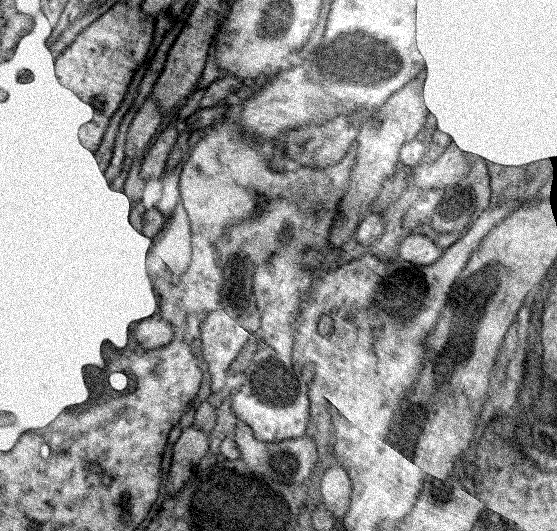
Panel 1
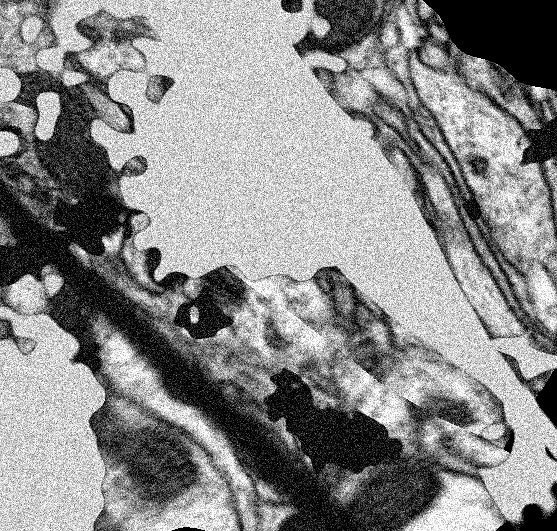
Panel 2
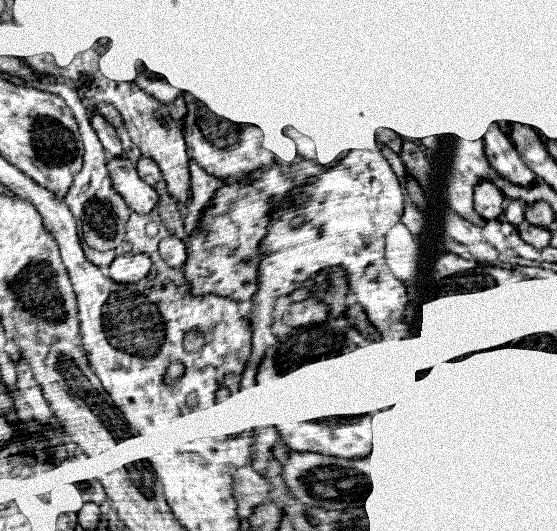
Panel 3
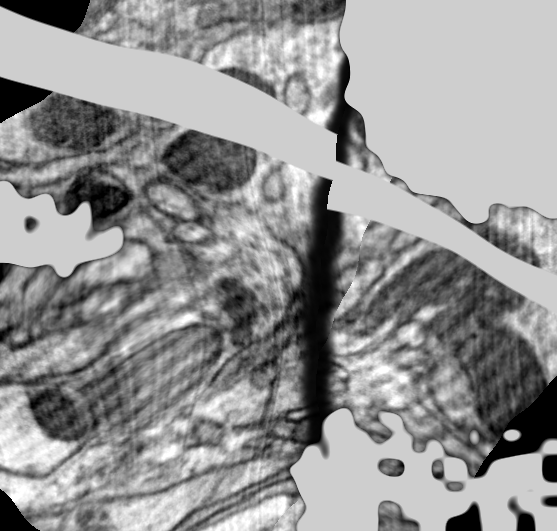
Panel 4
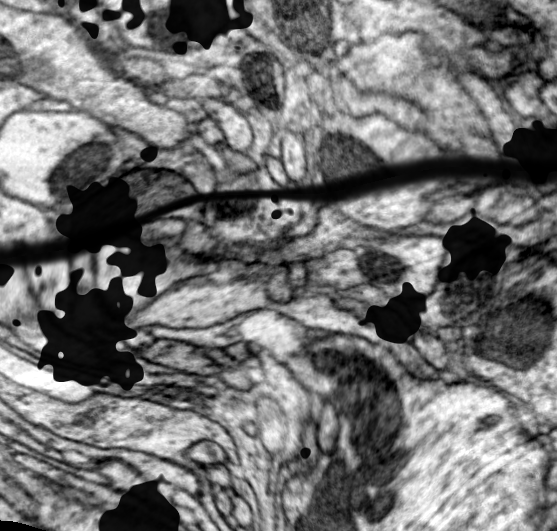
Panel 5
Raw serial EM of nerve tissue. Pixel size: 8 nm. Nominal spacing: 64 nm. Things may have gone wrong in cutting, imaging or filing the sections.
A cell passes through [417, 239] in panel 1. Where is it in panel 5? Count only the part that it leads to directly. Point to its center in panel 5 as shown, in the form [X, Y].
[294, 162]

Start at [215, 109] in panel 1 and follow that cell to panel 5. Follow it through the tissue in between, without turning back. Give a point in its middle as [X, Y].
[141, 339]

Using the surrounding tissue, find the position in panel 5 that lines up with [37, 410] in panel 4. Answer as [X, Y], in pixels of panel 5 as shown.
[80, 151]

